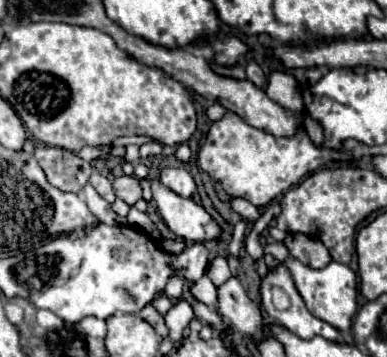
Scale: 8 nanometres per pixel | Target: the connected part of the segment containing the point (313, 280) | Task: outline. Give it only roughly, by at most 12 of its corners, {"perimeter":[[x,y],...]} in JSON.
{"perimeter":[[267,255],[289,269],[315,317],[349,331],[357,311],[357,277],[331,261],[313,269]]}

